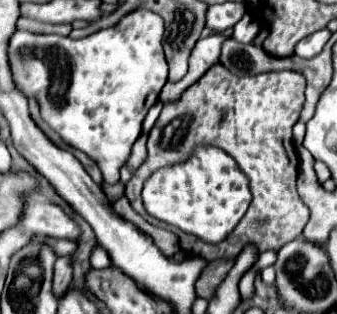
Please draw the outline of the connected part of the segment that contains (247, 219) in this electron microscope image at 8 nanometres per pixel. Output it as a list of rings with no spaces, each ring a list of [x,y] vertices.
[[[215,64],[211,70],[205,72],[205,76],[201,80],[197,80],[193,86],[187,88],[187,92],[183,92],[181,100],[173,100],[163,104],[161,116],[157,118],[155,126],[149,132],[149,140],[147,140],[147,158],[141,164],[141,168],[133,174],[133,178],[125,184],[125,196],[131,202],[133,210],[143,216],[149,224],[165,228],[163,222],[155,220],[153,216],[149,216],[143,208],[141,202],[141,186],[143,180],[147,178],[147,174],[151,174],[157,168],[163,166],[171,166],[171,164],[179,164],[183,160],[187,160],[187,156],[191,154],[191,150],[199,144],[215,144],[219,148],[223,148],[227,154],[231,154],[239,168],[245,170],[245,174],[249,176],[249,186],[251,186],[251,194],[253,194],[253,202],[247,210],[247,214],[243,216],[243,220],[237,224],[237,228],[233,230],[233,234],[219,242],[219,244],[205,244],[195,236],[189,236],[177,228],[171,228],[171,232],[177,232],[179,236],[179,244],[185,252],[195,254],[199,258],[205,260],[217,260],[217,258],[235,258],[243,244],[251,242],[259,248],[259,252],[265,250],[279,250],[283,244],[295,240],[301,236],[303,228],[307,224],[310,216],[308,207],[299,198],[297,192],[297,178],[299,174],[299,156],[297,154],[293,142],[293,126],[299,120],[299,114],[303,110],[303,102],[305,102],[306,80],[297,74],[297,72],[265,72],[259,76],[235,76],[221,64]]]

